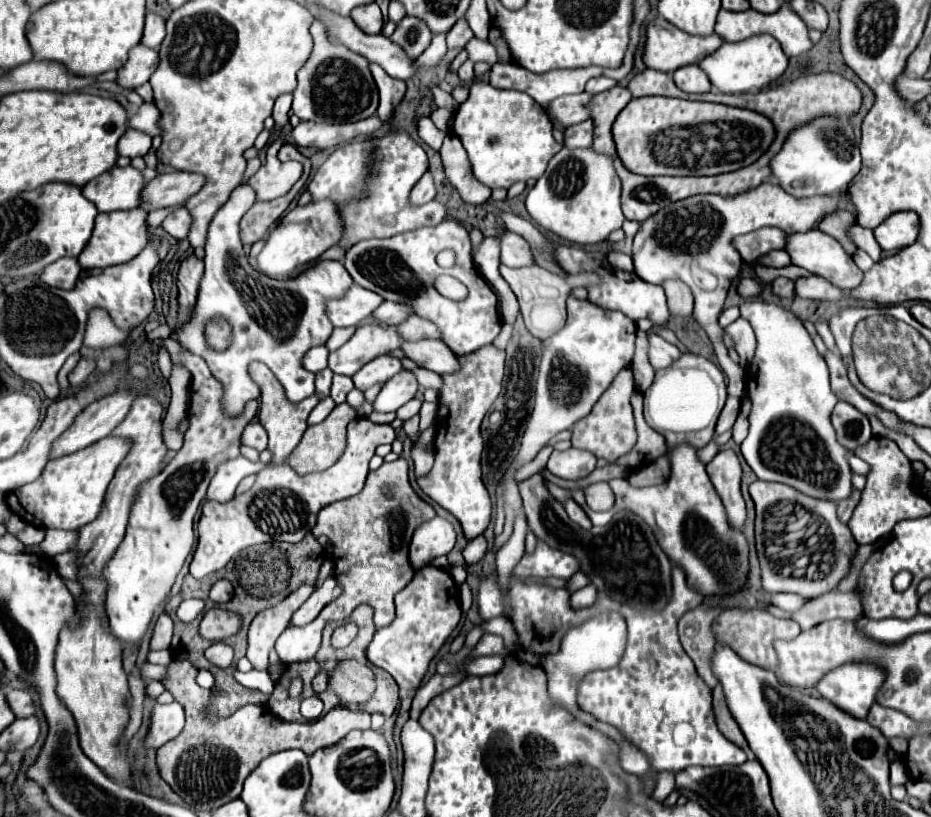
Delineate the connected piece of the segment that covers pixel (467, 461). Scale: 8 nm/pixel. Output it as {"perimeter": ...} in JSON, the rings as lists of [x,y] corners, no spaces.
{"perimeter":[[[482,346],[478,352],[460,356],[460,370],[454,374],[444,374],[444,386],[440,390],[438,414],[436,414],[436,460],[432,470],[418,478],[418,486],[444,510],[456,516],[464,528],[468,540],[482,534],[490,522],[492,504],[488,490],[482,484],[480,472],[480,454],[484,448],[484,440],[480,434],[480,424],[502,388],[504,376],[504,358],[506,352],[496,346]]]}

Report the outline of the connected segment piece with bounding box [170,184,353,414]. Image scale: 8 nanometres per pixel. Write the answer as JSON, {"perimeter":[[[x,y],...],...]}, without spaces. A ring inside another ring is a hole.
{"perimeter":[[[242,184],[232,192],[230,200],[210,222],[204,258],[206,272],[200,284],[194,314],[170,336],[180,346],[206,358],[208,368],[224,386],[224,408],[228,414],[242,412],[248,400],[258,398],[258,388],[248,374],[248,364],[256,360],[264,362],[274,372],[290,402],[300,402],[314,394],[314,374],[306,372],[300,360],[308,348],[324,344],[332,334],[332,324],[324,314],[326,300],[343,296],[353,284],[344,264],[338,260],[318,262],[292,280],[270,280],[268,276],[258,274],[248,264],[240,240],[240,220],[254,202],[254,192],[250,192],[248,184]],[[218,314],[224,316],[234,330],[232,344],[224,352],[210,350],[204,340],[204,324]]]}

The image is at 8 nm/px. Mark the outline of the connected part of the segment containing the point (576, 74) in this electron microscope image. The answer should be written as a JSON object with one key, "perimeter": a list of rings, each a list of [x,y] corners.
{"perimeter":[[[628,46],[628,52],[624,56],[624,64],[622,68],[618,70],[610,70],[610,68],[598,68],[598,66],[588,66],[588,68],[574,68],[574,70],[554,70],[554,72],[544,72],[544,74],[534,74],[534,72],[526,72],[524,68],[520,68],[515,63],[498,63],[491,68],[490,71],[490,84],[494,88],[500,88],[500,90],[518,90],[518,92],[526,92],[530,94],[544,110],[550,110],[550,104],[552,100],[556,100],[558,96],[564,96],[564,94],[580,94],[584,92],[584,86],[590,78],[594,76],[608,76],[608,78],[614,78],[614,80],[622,80],[630,74],[632,66],[634,66],[634,52],[630,46]]]}

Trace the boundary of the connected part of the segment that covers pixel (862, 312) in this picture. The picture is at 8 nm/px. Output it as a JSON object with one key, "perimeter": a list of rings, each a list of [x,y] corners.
{"perimeter":[[[846,306],[842,310],[838,310],[830,320],[830,330],[836,338],[836,346],[842,354],[842,358],[852,358],[850,352],[850,336],[854,332],[854,326],[858,324],[858,320],[870,316],[870,312],[874,312],[874,308],[858,308],[858,306]]]}

